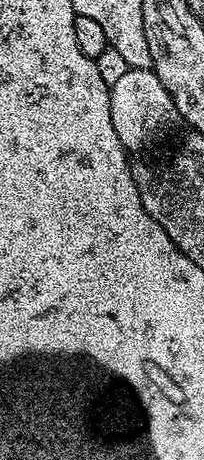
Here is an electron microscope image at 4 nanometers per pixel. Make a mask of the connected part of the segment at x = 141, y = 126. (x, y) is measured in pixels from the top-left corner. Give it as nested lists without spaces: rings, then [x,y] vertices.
[[[121,69],[121,74],[110,82],[110,120],[118,140],[122,140],[125,150],[144,150],[155,138],[160,138],[175,122],[178,115],[170,92],[162,88],[162,80],[151,70]]]

